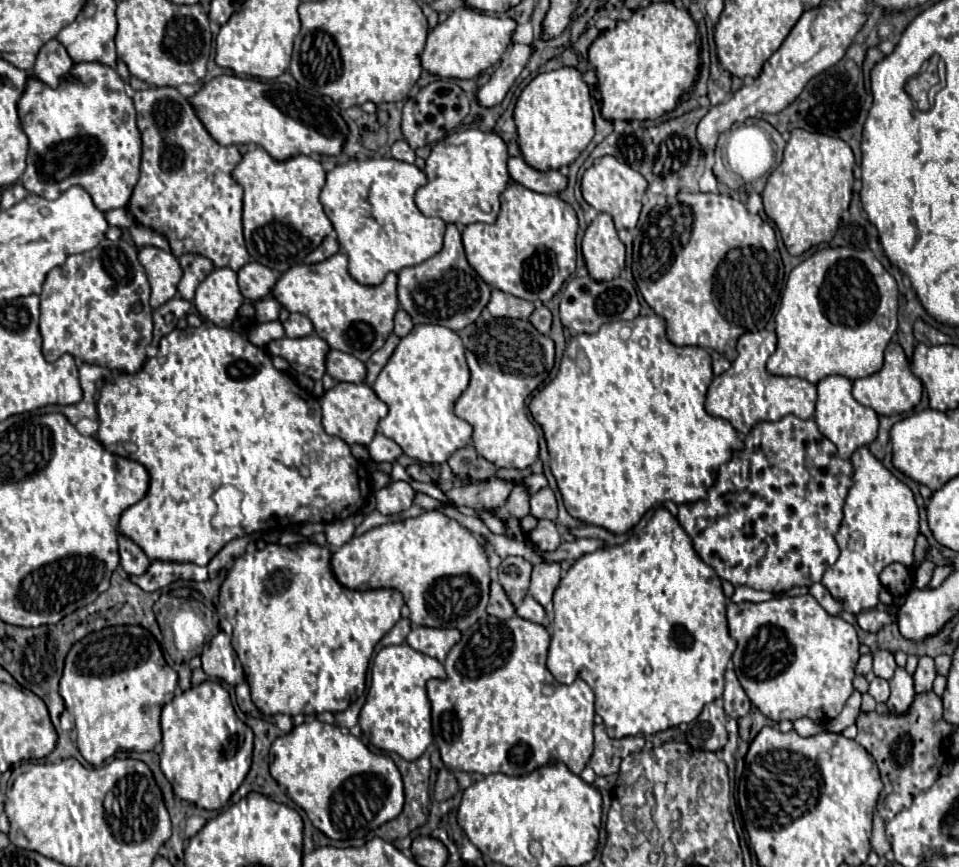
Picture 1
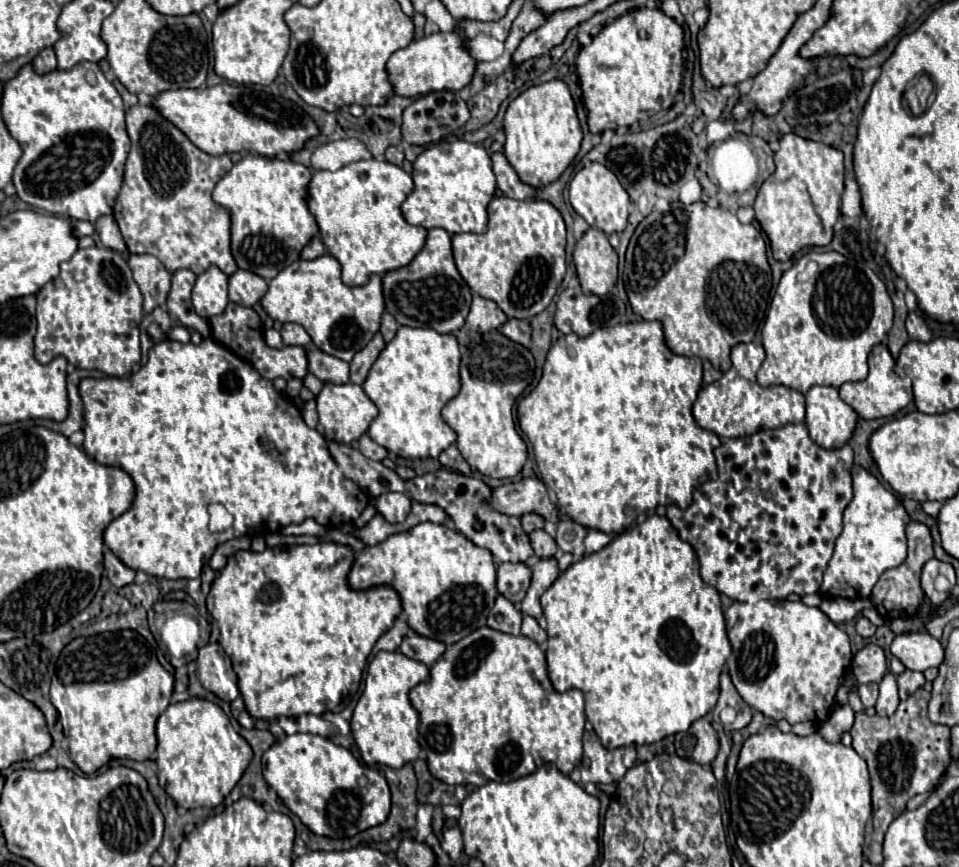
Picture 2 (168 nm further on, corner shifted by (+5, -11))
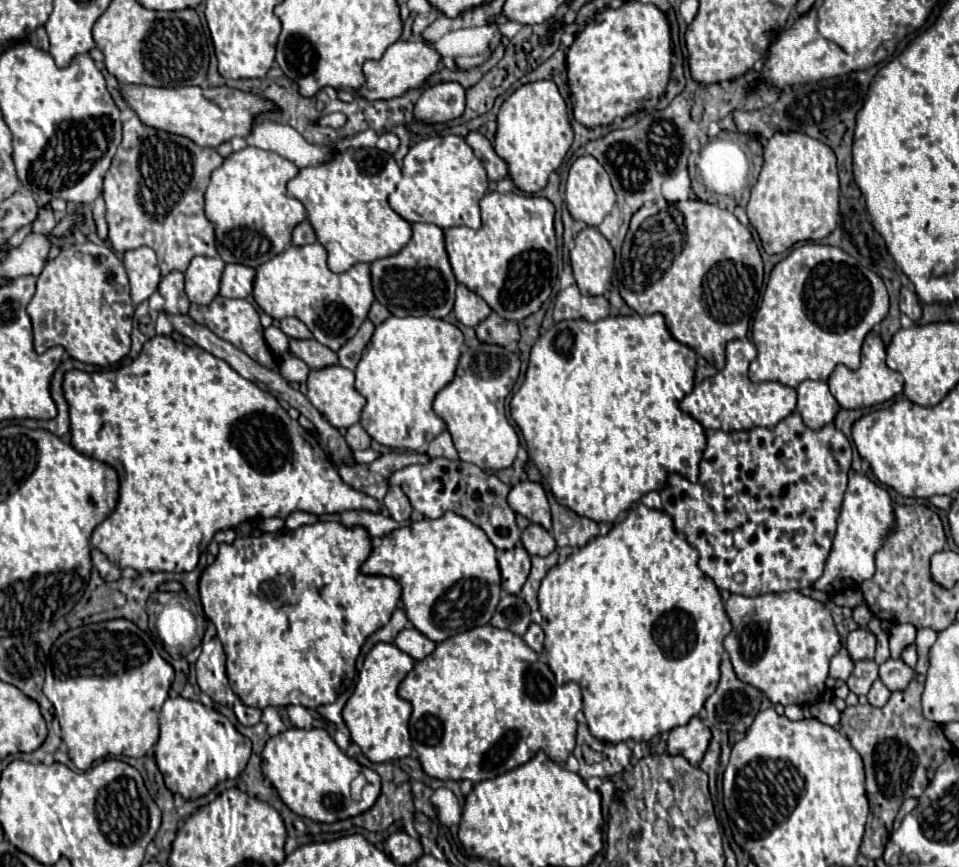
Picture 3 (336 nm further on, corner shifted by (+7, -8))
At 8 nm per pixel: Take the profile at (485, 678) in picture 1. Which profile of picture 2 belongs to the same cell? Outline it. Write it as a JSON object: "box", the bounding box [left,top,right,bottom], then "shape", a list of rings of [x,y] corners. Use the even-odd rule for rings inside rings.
{"box":[408,626,584,784],"shape":[[[488,626],[474,630],[430,666],[430,678],[414,686],[408,694],[420,714],[418,742],[426,752],[428,770],[446,784],[510,782],[536,772],[542,764],[552,762],[562,774],[570,774],[582,760],[584,734],[584,694],[576,688],[560,694],[548,678],[544,652],[530,638],[504,634]]]}

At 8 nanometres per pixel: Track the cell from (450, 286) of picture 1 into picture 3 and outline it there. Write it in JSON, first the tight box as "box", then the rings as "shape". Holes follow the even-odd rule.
{"box":[370,223,458,319],"shape":[[[414,223],[410,243],[396,255],[378,259],[370,265],[374,295],[392,315],[398,317],[434,317],[444,319],[454,309],[458,281],[452,273],[450,259],[444,247],[444,231],[432,223]]]}

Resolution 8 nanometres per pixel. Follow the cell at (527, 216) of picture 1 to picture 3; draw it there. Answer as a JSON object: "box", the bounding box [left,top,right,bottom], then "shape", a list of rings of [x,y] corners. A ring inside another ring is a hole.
{"box":[444,191,558,321],"shape":[[[490,191],[480,201],[482,229],[450,227],[444,231],[446,251],[458,283],[478,293],[494,313],[508,321],[522,321],[536,313],[550,297],[558,273],[554,235],[554,205],[546,197],[502,195]]]}

